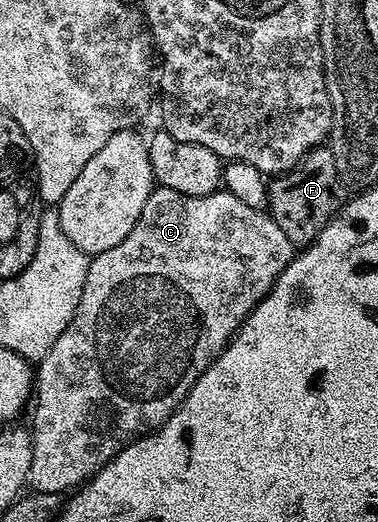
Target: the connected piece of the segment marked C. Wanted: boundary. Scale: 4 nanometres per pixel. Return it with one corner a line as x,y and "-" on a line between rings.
157,186
126,238
114,249
91,256
82,301
62,337
50,345
35,368
31,490
71,492
101,471
128,443
157,431
190,393
194,381
221,355
244,318
263,301
293,254
290,237
278,229
271,214
238,201
234,193
221,189
206,197
190,197

